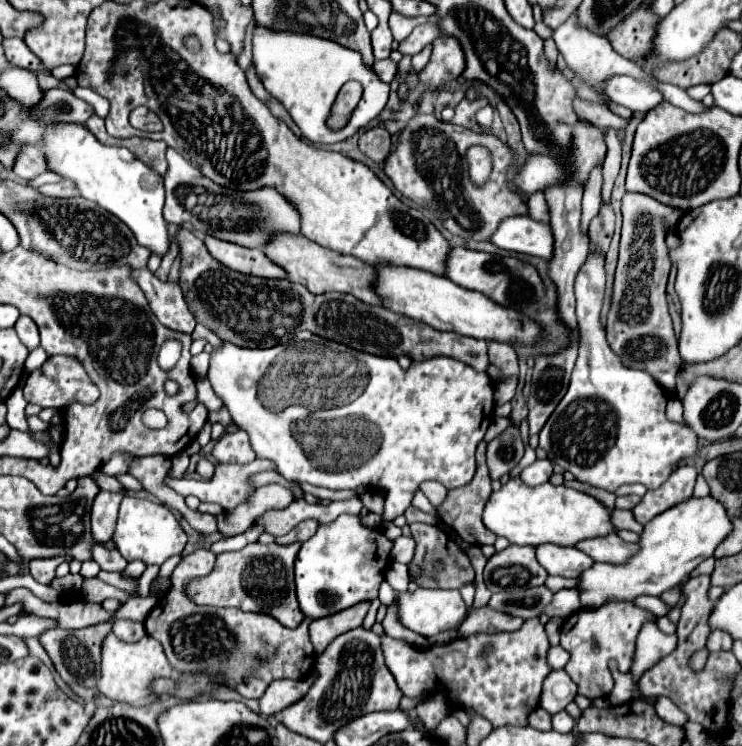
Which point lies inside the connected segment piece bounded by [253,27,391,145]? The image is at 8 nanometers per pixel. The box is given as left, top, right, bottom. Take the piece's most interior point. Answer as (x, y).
(305, 74)

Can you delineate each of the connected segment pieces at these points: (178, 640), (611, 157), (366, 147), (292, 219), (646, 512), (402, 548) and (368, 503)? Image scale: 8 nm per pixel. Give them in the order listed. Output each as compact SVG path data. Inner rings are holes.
M199 549L181 559L171 575L171 591L157 601L149 615L149 637L157 639L171 667L179 675L205 673L217 685L235 689L241 697L259 699L267 685L275 679L305 679L315 663L307 627L313 621L305 617L297 629L283 627L267 613L245 613L241 609L201 607L187 595L191 579L199 579L211 573L215 567L215 555L209 549ZM271 643L275 655L269 655L265 645Z
M613 127L605 129L605 145L607 145L607 157L605 157L607 175L603 179L603 201L609 201L613 181L617 177L617 173L619 173L619 163L621 163L621 143L619 143Z
M375 127L365 131L359 137L359 149L363 155L371 157L375 163L383 165L385 159L389 157L393 145L391 145L391 135L383 127Z
M167 147L167 161L169 169L163 177L167 193L163 217L167 223L191 223L197 231L215 239L257 249L267 247L269 241L279 233L301 233L301 215L297 207L275 187L261 187L255 191L233 191L227 187L219 187L211 179L207 179L199 171L199 167L191 165L181 153L171 147Z
M679 465L667 483L655 491L647 491L641 503L633 509L639 523L649 523L655 515L663 513L665 509L689 499L693 495L693 485L697 479L697 471L691 465Z
M397 537L393 541L393 549L391 549L391 559L397 563L409 563L413 559L413 551L415 551L415 541L413 537Z
M367 491L361 495L361 501L363 505L371 511L371 513L377 513L377 515L383 515L383 497L379 493L373 493L373 491Z

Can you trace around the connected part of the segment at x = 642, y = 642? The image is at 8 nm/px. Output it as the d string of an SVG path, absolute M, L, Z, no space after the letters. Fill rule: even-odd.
M643 623L643 629L639 631L637 637L637 653L635 653L635 663L631 667L633 677L641 677L649 667L653 667L661 657L669 655L677 645L677 635L665 635L657 629L655 623Z

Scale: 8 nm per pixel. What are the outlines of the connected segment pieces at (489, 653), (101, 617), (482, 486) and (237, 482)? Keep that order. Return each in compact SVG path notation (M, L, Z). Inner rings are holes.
M527 619L517 631L473 633L465 639L457 637L445 645L419 649L405 641L383 637L385 663L389 671L393 671L405 697L423 701L435 693L449 695L451 705L475 711L495 729L505 725L527 725L529 713L539 705L543 679L551 671L545 659L549 647L539 619Z
M20 587L6 593L5 606L21 603L27 613L57 619L59 627L63 629L81 629L93 623L107 621L113 613L105 611L99 603L91 603L87 599L71 601L67 605L63 603L47 603L35 597L29 589Z
M485 441L479 443L477 447L477 473L475 473L475 479L467 485L467 487L457 487L457 489L451 489L447 493L447 499L443 501L443 505L437 507L439 511L439 517L443 523L447 523L449 527L453 527L467 543L471 545L493 545L497 535L491 533L485 525L483 525L483 509L487 505L487 499L491 497L491 479L489 479L489 471L487 471L487 463L485 463Z
M255 459L247 465L217 465L215 477L209 481L195 479L167 479L165 483L175 489L179 495L195 495L207 503L219 503L225 511L237 509L241 503L247 503L255 493L255 485L249 483L249 477L261 471L275 471L275 463L269 459Z

